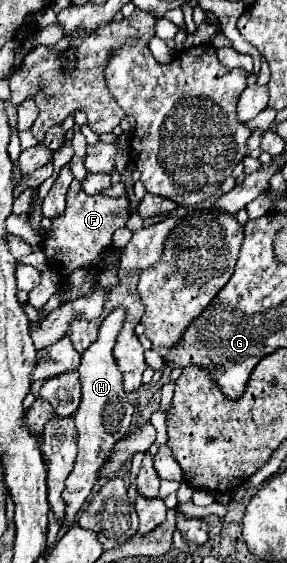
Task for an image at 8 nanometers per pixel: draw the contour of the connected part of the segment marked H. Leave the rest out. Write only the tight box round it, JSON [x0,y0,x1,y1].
[61,310,133,528]

